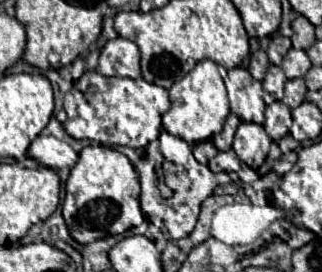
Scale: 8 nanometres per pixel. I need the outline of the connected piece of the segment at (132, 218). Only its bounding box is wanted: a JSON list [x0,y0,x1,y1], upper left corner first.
[63,147,143,245]

